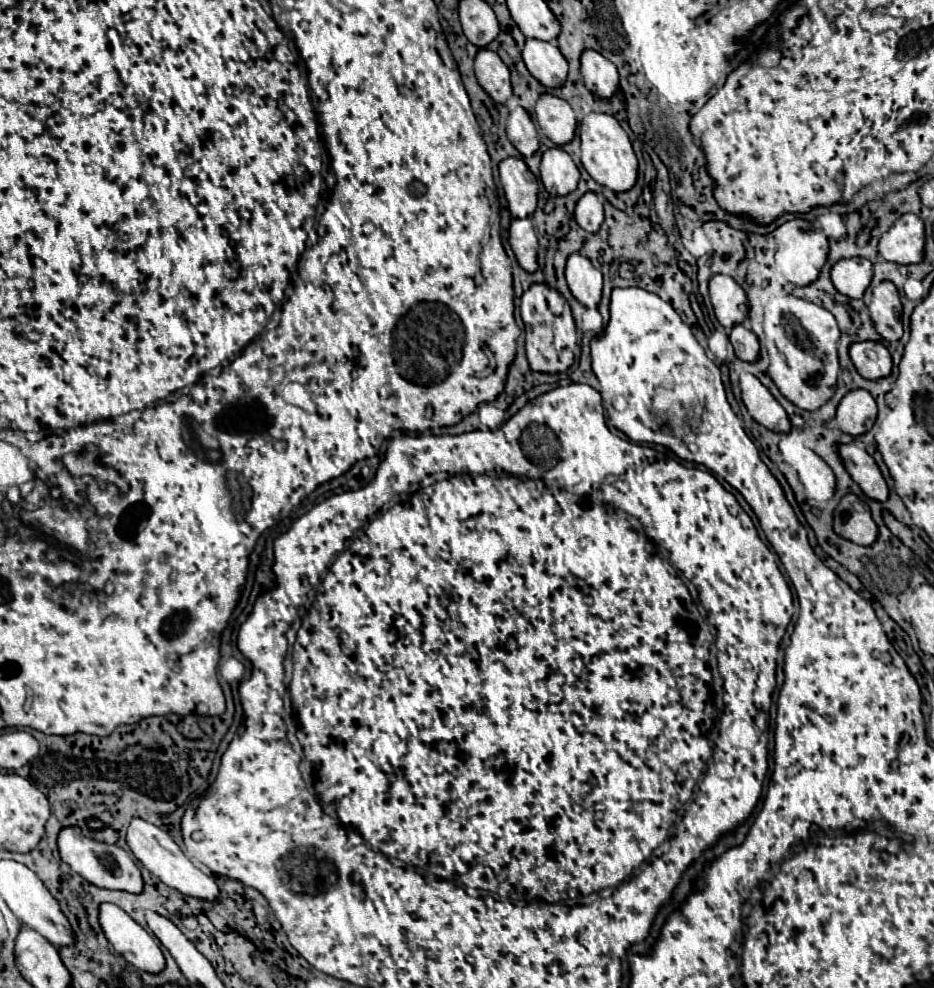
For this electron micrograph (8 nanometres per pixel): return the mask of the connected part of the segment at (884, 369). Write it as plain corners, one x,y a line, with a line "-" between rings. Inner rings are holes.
857,342
849,350
857,372
867,380
881,380
891,374
891,354
881,342

